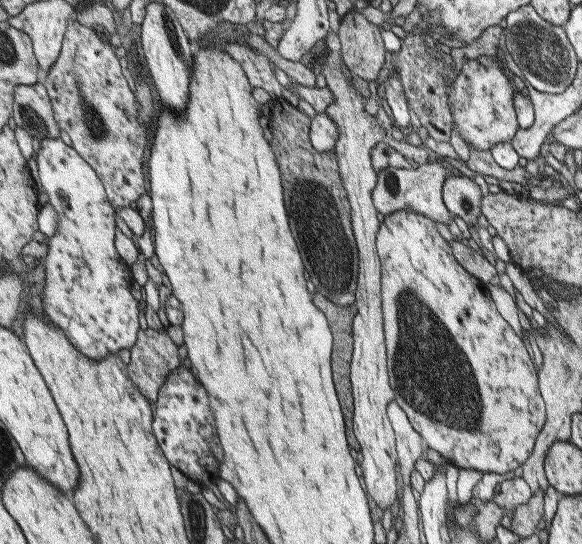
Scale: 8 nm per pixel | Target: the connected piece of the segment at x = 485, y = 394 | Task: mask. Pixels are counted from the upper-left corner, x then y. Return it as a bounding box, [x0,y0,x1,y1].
[375,209,545,473]

